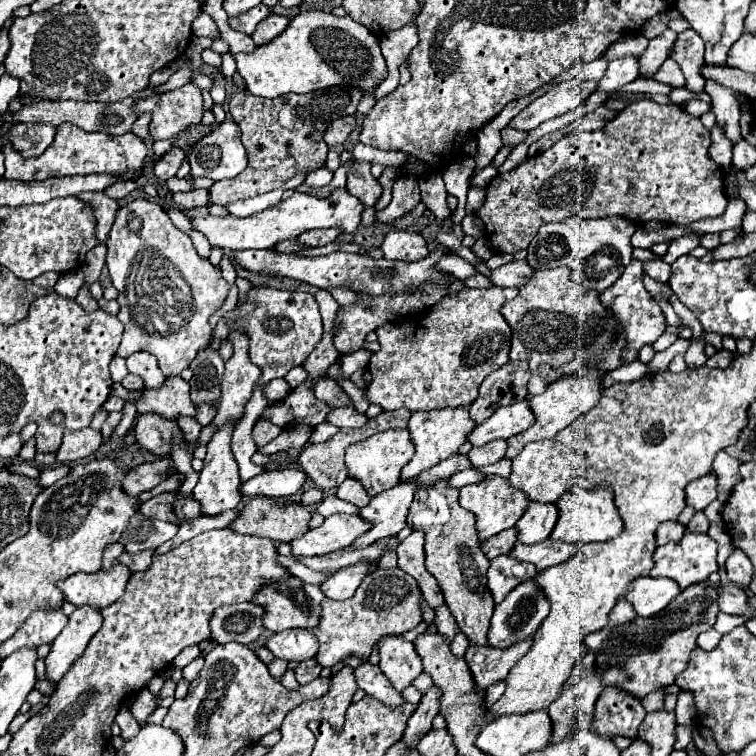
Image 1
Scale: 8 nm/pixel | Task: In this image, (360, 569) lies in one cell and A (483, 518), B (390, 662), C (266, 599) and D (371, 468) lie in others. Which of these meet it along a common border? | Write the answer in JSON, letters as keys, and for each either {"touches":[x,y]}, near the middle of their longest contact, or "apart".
{"A":"apart","B":"apart","C":{"touches":[322,591]},"D":"apart"}

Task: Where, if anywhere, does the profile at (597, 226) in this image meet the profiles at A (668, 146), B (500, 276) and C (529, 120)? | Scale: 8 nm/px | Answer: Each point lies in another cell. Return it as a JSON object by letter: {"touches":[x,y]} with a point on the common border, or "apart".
{"A":{"touches":[582,218]},"B":{"touches":[529,264]},"C":"apart"}

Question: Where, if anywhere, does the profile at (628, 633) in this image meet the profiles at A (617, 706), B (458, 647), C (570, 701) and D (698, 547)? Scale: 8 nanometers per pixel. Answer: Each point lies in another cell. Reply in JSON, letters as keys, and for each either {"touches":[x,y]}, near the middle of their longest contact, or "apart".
{"A":{"touches":[623,691]},"B":"apart","C":{"touches":[597,671]},"D":{"touches":[692,583]}}

